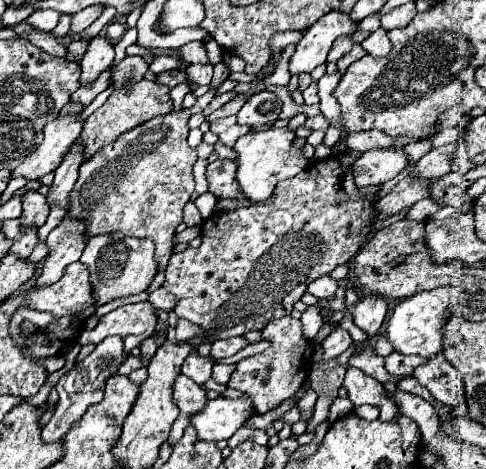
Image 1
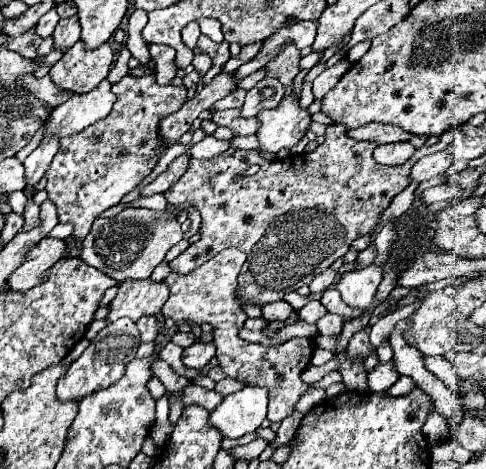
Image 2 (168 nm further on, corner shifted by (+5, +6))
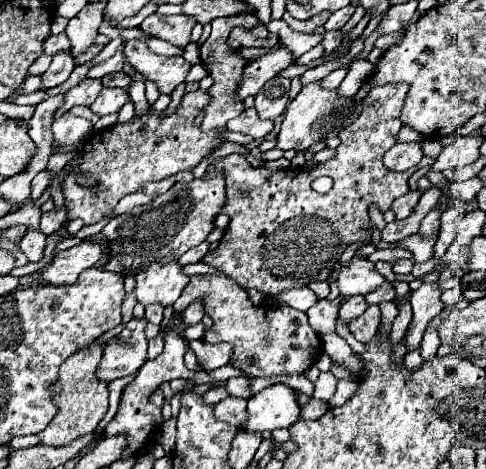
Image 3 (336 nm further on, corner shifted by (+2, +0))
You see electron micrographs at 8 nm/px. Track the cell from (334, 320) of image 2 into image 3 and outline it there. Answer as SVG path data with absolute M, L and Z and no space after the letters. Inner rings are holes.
M335 298L335 300L317 300L305 314L309 318L309 326L317 334L329 334L335 332L335 318L339 314L339 306L347 302L347 298Z

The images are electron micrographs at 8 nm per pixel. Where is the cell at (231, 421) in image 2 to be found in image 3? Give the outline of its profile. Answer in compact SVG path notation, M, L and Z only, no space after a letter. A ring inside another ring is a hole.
M275 384L257 392L249 400L247 410L249 420L245 430L249 432L273 432L277 428L289 428L301 420L301 406L297 396L285 384Z

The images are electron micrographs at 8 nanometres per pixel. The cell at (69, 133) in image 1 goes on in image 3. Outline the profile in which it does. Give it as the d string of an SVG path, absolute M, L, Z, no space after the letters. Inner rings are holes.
M103 88L101 94L97 96L97 100L93 102L91 110L99 116L113 114L113 112L119 112L127 100L129 100L127 90L123 90L123 88Z

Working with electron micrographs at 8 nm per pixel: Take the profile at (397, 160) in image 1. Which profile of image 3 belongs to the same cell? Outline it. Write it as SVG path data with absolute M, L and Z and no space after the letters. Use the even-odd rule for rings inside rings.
M397 142L397 144L383 156L383 164L385 164L389 170L405 172L405 170L411 170L413 166L417 166L421 158L423 158L421 142Z

